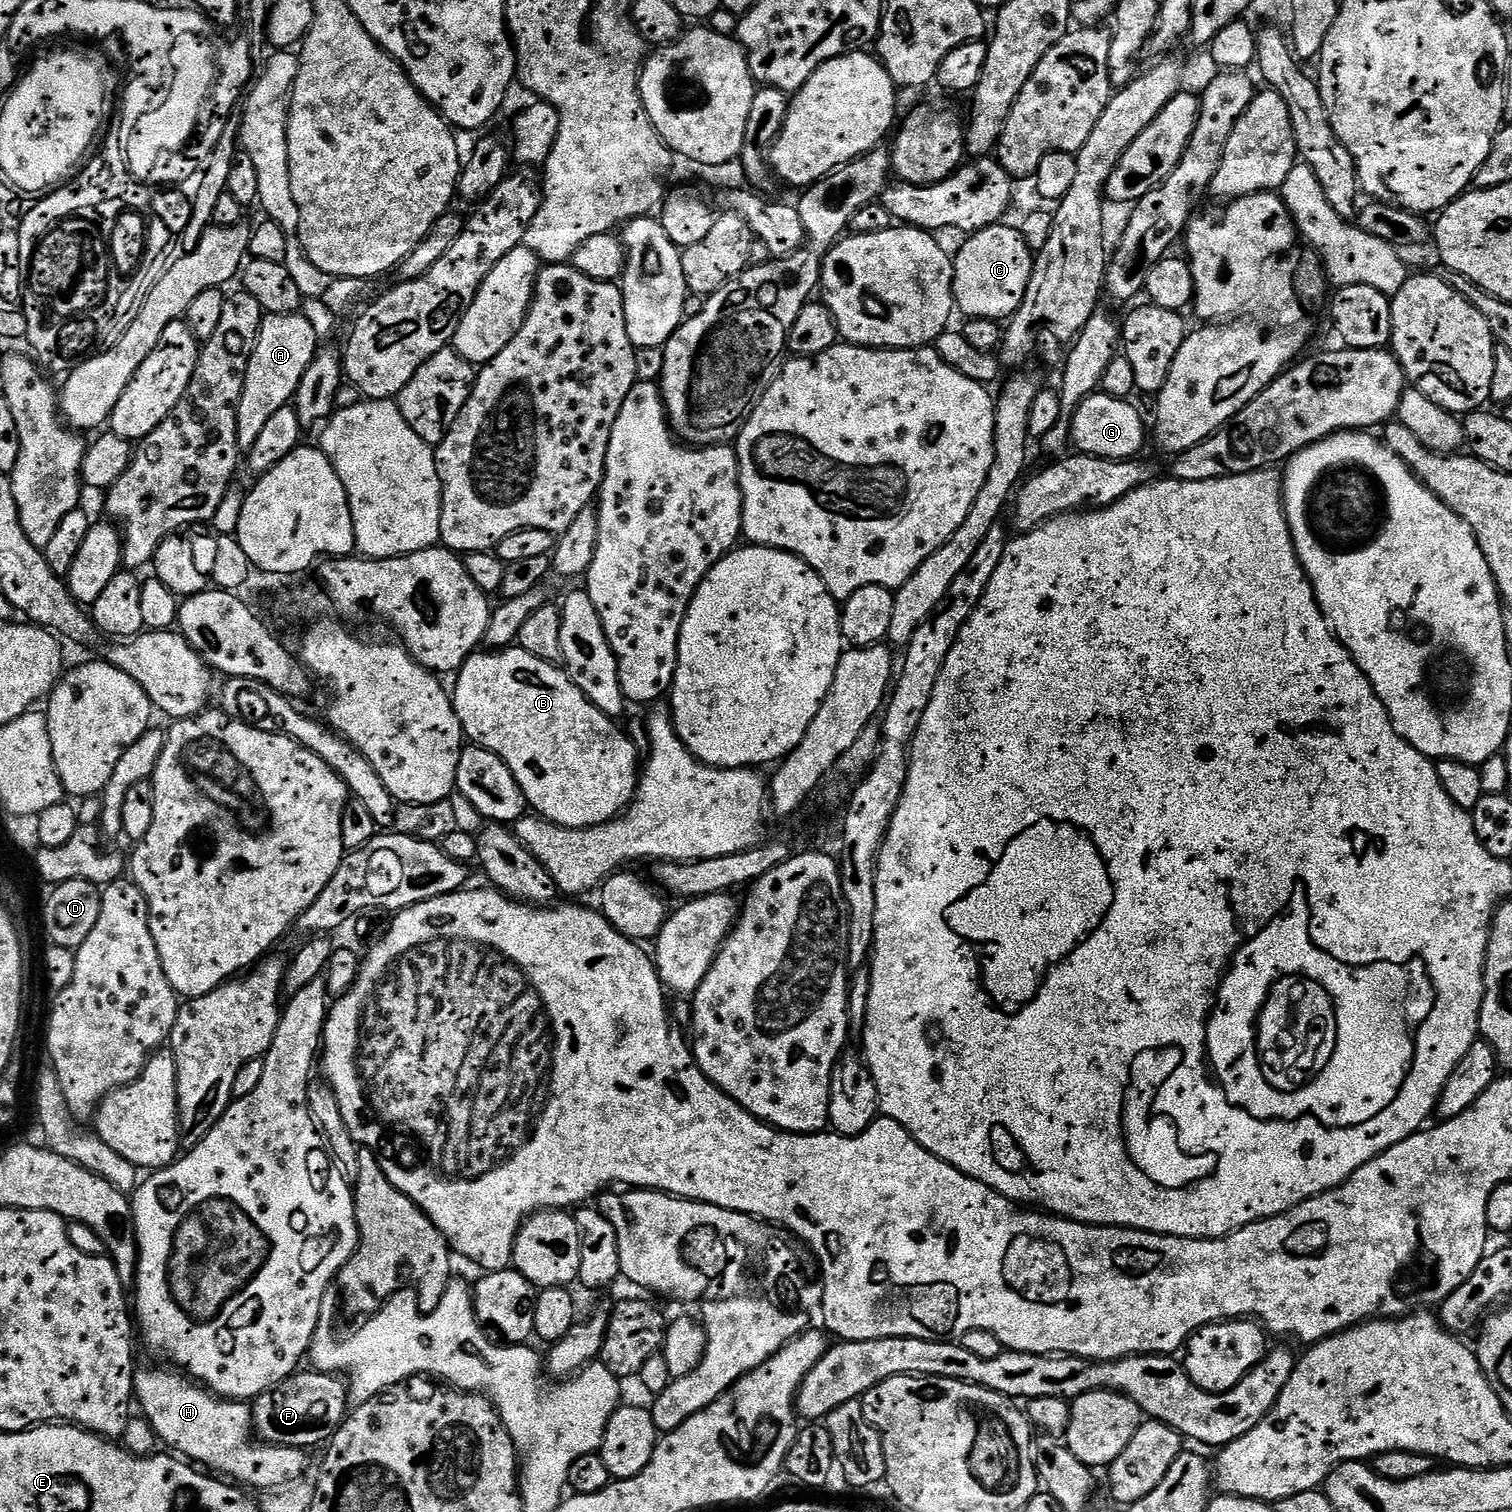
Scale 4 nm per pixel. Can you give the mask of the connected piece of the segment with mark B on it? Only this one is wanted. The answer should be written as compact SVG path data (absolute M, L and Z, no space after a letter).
M509 646L503 650L477 651L465 660L464 665L455 673L454 679L456 679L456 689L453 687L450 695L454 710L458 714L458 722L464 727L465 737L475 747L485 748L498 754L498 758L502 758L502 762L510 766L510 774L514 774L518 786L522 786L522 794L528 799L528 808L535 815L552 824L561 824L564 828L593 828L599 824L607 824L609 820L615 820L632 803L632 799L636 796L638 783L637 746L633 743L629 733L623 727L620 729L616 725L619 723L613 717L602 714L602 710L598 710L588 701L582 694L582 690L574 686L574 682L568 677L563 667L542 662L542 658L534 658L534 654L526 654L526 650L518 646Z

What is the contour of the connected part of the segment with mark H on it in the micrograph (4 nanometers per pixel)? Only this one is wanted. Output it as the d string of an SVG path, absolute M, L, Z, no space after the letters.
M163 1367L153 1372L137 1371L134 1389L135 1403L144 1411L141 1412L143 1419L152 1427L161 1445L169 1444L173 1453L197 1465L205 1464L200 1466L221 1477L231 1478L240 1486L249 1484L252 1488L284 1490L303 1477L300 1475L308 1464L304 1457L307 1455L298 1448L283 1448L255 1439L252 1409L247 1403L223 1399L185 1373Z

